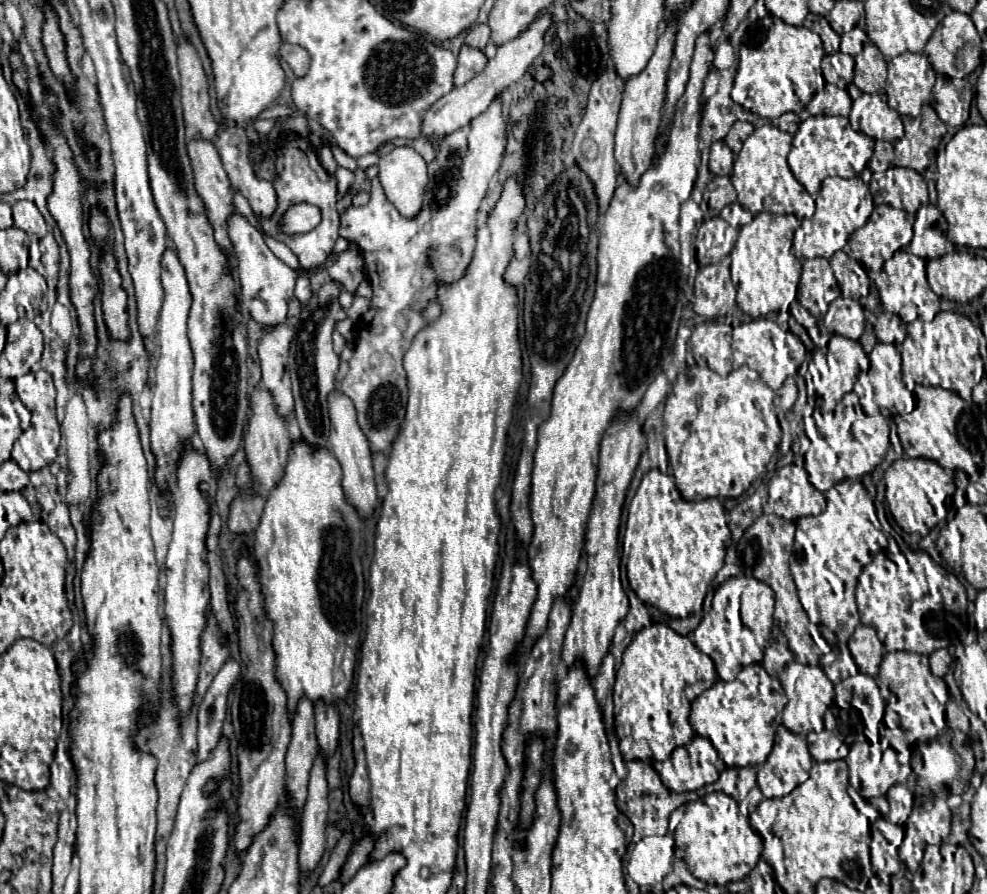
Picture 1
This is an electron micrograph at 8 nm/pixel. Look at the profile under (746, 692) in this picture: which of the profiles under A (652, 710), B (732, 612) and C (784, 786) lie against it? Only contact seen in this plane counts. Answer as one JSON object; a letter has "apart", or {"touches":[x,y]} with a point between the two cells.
{"A":{"touches":[692,702]},"B":{"touches":[754,663]},"C":{"touches":[769,752]}}

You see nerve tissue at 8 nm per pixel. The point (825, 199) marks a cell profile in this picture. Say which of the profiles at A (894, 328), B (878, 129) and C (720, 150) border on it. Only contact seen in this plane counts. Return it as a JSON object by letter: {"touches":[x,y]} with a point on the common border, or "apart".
{"A":"apart","B":"apart","C":"apart"}

